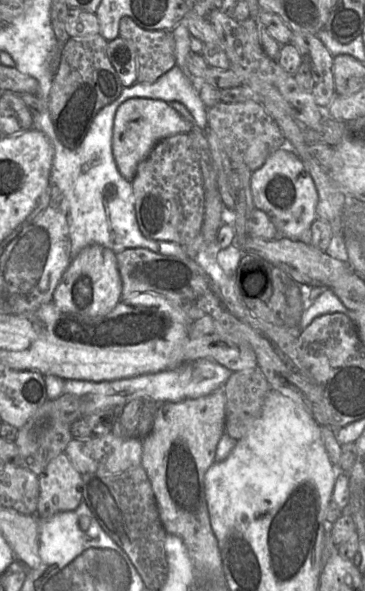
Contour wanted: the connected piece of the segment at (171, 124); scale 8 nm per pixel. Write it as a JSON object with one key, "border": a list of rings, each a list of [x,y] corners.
{"border":[[[138,97],[127,99],[116,111],[112,135],[113,156],[120,174],[132,182],[139,163],[149,155],[159,141],[179,133],[188,134],[193,126],[194,123],[182,118],[163,100]]]}

